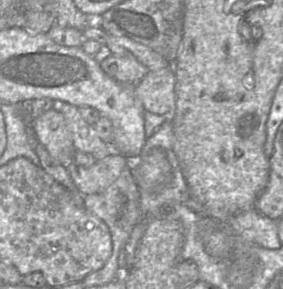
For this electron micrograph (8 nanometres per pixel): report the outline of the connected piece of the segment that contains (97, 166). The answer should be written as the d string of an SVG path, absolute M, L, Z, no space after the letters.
M120 153L96 160L91 167L83 167L75 162L65 166L73 183L82 195L100 193L106 190L120 176L128 159Z

